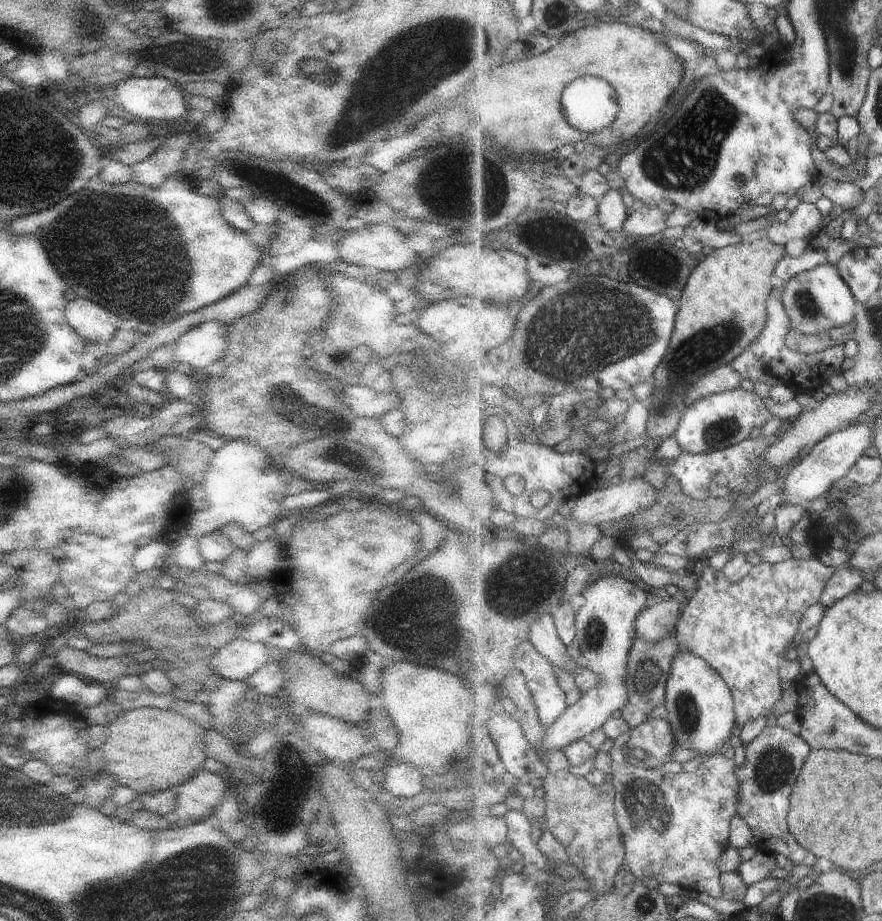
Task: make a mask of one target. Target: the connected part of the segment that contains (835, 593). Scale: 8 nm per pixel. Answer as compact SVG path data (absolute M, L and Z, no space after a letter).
M841 566L838 569L831 576L831 581L827 582L827 586L819 598L819 604L823 604L826 609L831 608L835 602L839 602L849 594L856 592L859 586L865 582L865 573L861 570Z

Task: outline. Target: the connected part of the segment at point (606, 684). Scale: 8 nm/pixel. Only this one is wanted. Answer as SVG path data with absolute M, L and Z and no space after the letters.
M607 575L591 582L582 592L585 602L577 611L575 642L581 649L581 662L600 676L600 683L580 695L579 700L567 706L545 733L545 752L563 750L602 728L608 718L616 716L630 699L626 687L626 672L630 648L636 639L635 621L647 606L647 588L637 586L621 575Z

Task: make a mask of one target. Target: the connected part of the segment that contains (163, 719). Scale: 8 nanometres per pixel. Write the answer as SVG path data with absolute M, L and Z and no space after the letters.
M140 707L128 709L119 714L113 722L109 722L105 726L107 734L105 741L101 746L101 754L105 760L105 772L119 786L125 786L133 790L138 795L156 792L157 790L166 790L167 788L175 788L184 784L203 766L205 756L203 752L203 730L198 724L191 722L187 716L179 714L179 712L171 712L171 710L160 710L155 707Z

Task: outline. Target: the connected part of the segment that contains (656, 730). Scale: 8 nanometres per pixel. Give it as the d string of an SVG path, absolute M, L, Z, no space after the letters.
M650 716L641 725L630 729L630 740L627 747L639 748L647 754L646 763L650 768L667 764L677 750L674 726L666 719Z

